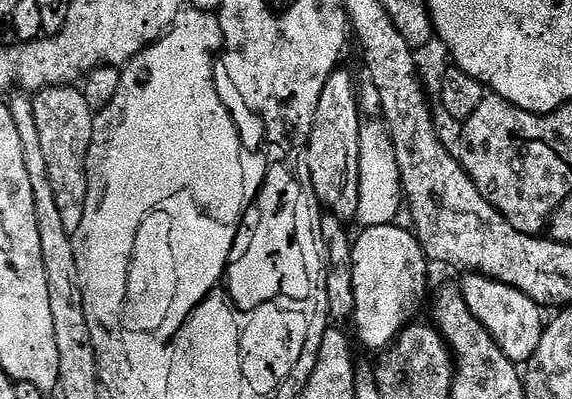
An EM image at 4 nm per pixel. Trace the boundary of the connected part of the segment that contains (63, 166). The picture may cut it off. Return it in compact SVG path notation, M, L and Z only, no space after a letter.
M75 85L45 87L34 92L31 104L33 117L37 117L37 134L41 136L41 154L45 157L45 166L49 169L49 181L53 184L53 197L57 200L57 210L61 212L61 221L69 232L81 225L81 216L85 214L87 196L87 154L93 137L95 115L89 109L82 90Z

